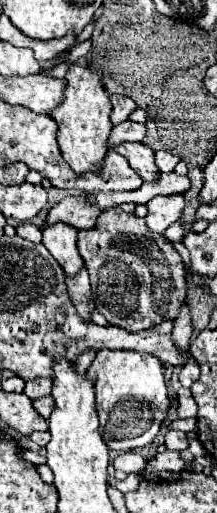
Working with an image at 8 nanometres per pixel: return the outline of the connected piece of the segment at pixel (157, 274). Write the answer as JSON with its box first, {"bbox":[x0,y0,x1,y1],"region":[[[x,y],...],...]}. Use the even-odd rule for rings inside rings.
{"bbox":[79,208,187,332],"region":[[[121,208],[103,210],[97,218],[95,228],[79,230],[79,252],[85,260],[85,266],[91,276],[91,290],[95,308],[107,318],[109,326],[119,326],[127,332],[139,332],[153,328],[165,320],[175,320],[185,302],[187,294],[187,272],[179,252],[173,244],[157,232],[151,232],[143,218],[127,214]]]}

